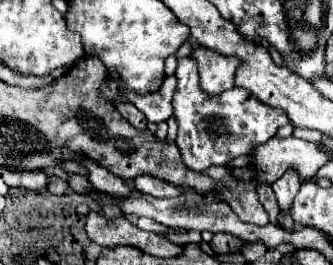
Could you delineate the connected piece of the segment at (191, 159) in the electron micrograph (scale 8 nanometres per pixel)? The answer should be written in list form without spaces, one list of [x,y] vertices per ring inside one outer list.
[[[194,56],[178,58],[178,68],[174,72],[178,84],[172,98],[174,114],[178,120],[178,138],[176,144],[182,154],[182,162],[194,170],[202,172],[216,164],[226,164],[232,158],[250,154],[256,146],[268,142],[276,130],[288,124],[288,116],[280,108],[270,108],[252,98],[248,90],[230,88],[222,94],[208,94],[200,86],[198,66]]]

